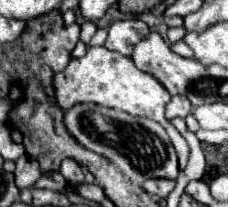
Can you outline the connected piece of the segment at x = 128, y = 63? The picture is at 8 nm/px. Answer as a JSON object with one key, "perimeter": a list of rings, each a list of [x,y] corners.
{"perimeter":[[[89,46],[89,48],[87,48],[87,54],[85,54],[83,58],[71,58],[69,64],[67,64],[67,68],[65,68],[63,72],[57,72],[57,74],[55,74],[55,78],[53,78],[53,92],[55,92],[57,106],[59,106],[61,110],[69,110],[73,104],[91,102],[91,104],[101,104],[101,106],[107,106],[107,108],[123,110],[123,112],[127,112],[127,114],[143,116],[143,118],[149,118],[149,120],[159,122],[159,124],[167,130],[167,134],[169,134],[169,138],[171,138],[171,142],[173,142],[173,146],[175,146],[175,150],[177,150],[179,168],[181,168],[181,170],[185,168],[187,158],[189,158],[189,146],[187,146],[187,142],[183,140],[183,136],[181,136],[181,134],[169,124],[169,120],[165,118],[165,106],[167,106],[167,102],[171,100],[171,96],[169,96],[169,92],[167,92],[151,74],[141,72],[141,70],[133,64],[131,58],[125,58],[125,56],[121,56],[119,52],[111,52],[111,50],[107,50],[105,46],[97,46],[97,48],[95,48],[95,46]]]}

